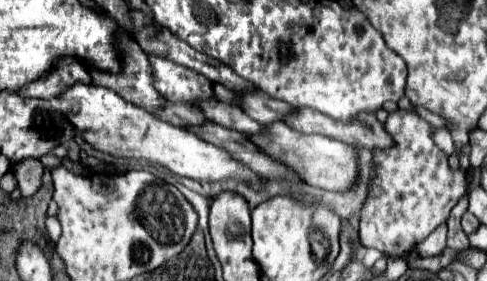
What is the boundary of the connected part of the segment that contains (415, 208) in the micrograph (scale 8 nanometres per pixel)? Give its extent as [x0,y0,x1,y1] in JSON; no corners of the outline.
[358,113,468,259]

